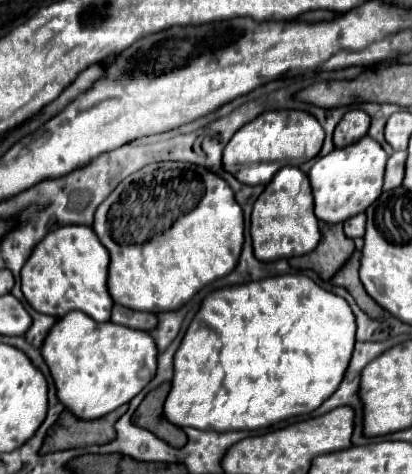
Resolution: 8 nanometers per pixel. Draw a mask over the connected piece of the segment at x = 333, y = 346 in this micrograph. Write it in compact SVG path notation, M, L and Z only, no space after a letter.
M277 275L277 277L267 277L255 283L243 283L243 285L233 285L233 287L225 287L225 289L217 289L213 293L209 293L203 303L201 309L197 311L195 319L191 321L179 351L175 353L175 377L173 377L173 387L167 395L165 401L165 417L167 421L175 423L177 427L195 427L201 431L253 431L253 429L261 429L261 427L271 427L277 421L283 421L287 417L295 417L295 415L305 415L315 411L319 405L323 405L323 401L327 401L339 387L339 383L343 381L343 375L349 367L351 355L353 355L353 347L355 347L355 315L349 307L349 303L331 293L325 291L323 287L319 287L315 281L311 281L305 275Z

